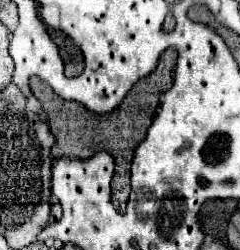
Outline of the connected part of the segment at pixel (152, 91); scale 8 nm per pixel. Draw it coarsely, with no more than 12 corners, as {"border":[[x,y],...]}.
{"border":[[177,51],[135,83],[111,115],[65,101],[39,77],[53,157],[107,151],[131,163],[173,85]]}

